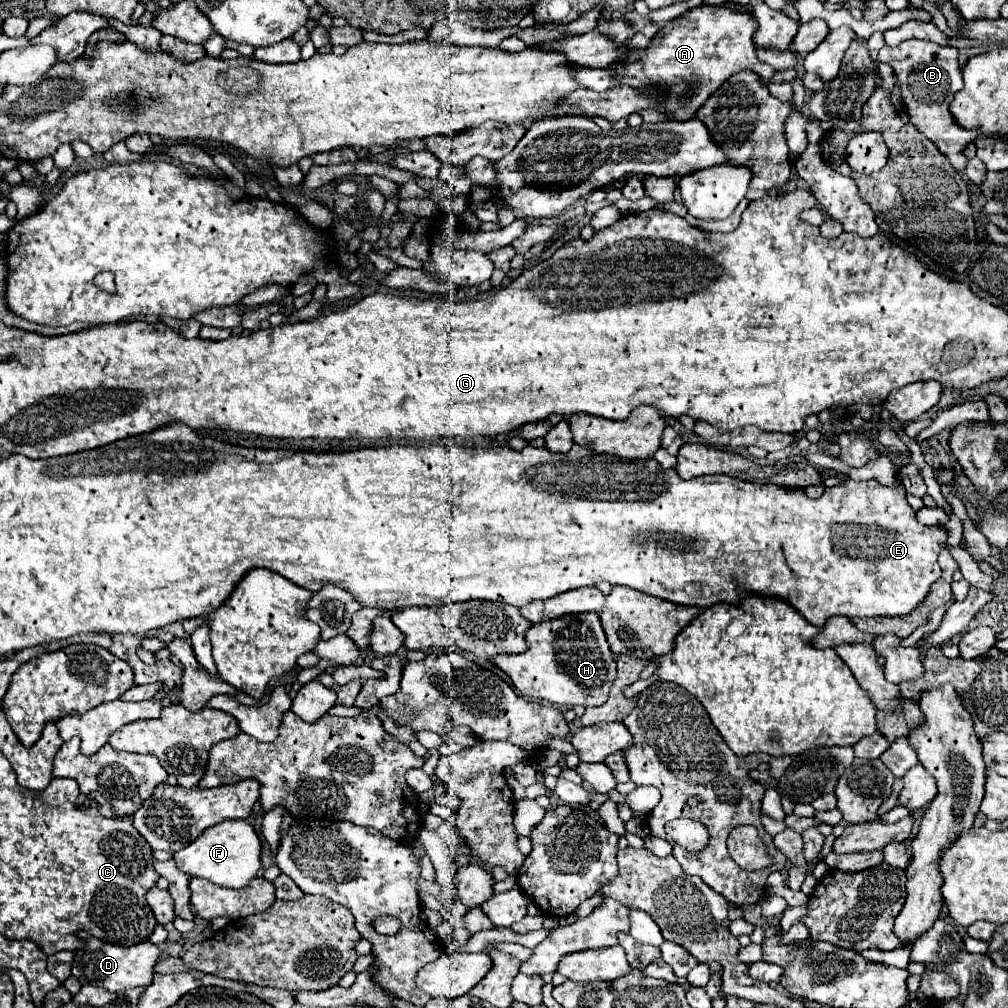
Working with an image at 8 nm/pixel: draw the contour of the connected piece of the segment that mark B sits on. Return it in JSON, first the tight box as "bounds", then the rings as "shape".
{"bounds":[879,39,981,175],"shape":[[[909,39],[895,47],[885,45],[879,49],[879,61],[891,65],[895,71],[895,77],[901,87],[903,109],[909,113],[911,123],[927,139],[931,139],[939,147],[939,151],[949,157],[951,165],[963,175],[967,159],[961,155],[961,151],[965,149],[965,145],[977,141],[977,137],[981,137],[981,131],[965,131],[965,127],[957,127],[957,123],[953,123],[953,115],[949,115],[949,103],[953,101],[953,95],[963,87],[957,57],[959,57],[957,47],[921,39]]]}

